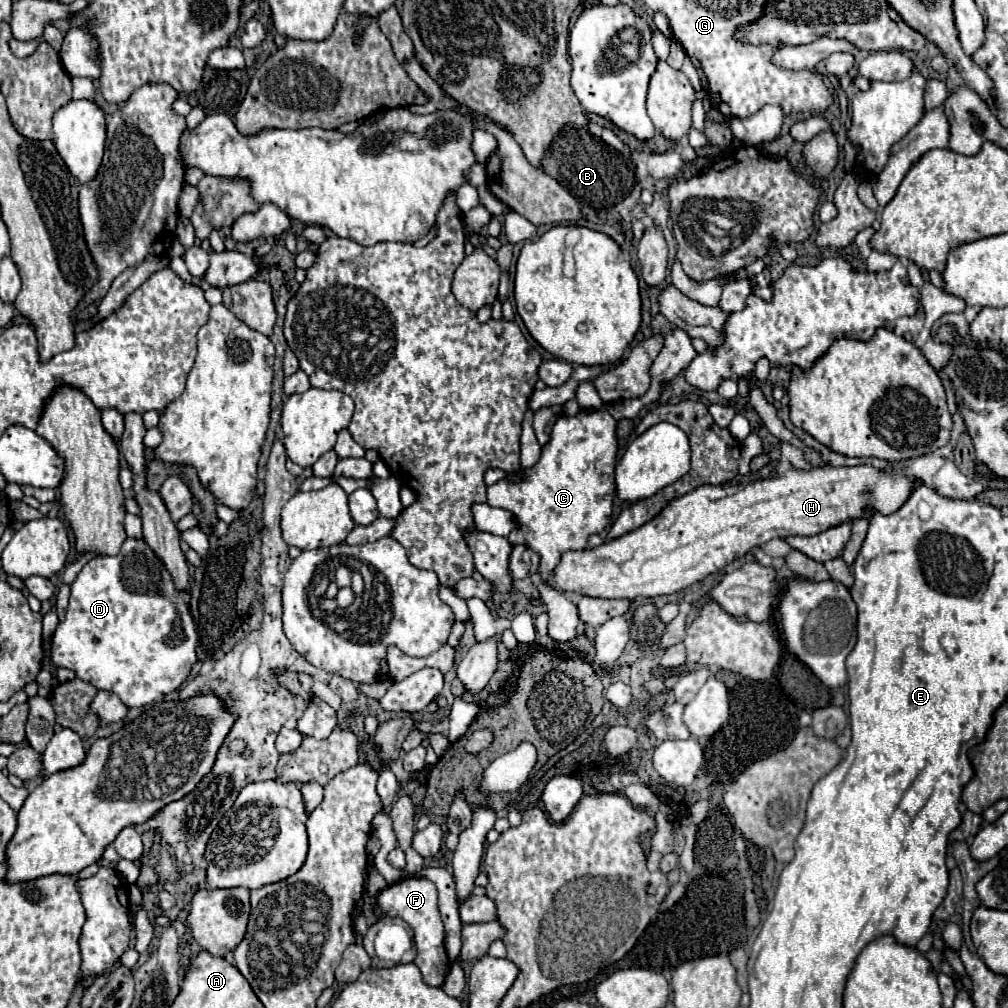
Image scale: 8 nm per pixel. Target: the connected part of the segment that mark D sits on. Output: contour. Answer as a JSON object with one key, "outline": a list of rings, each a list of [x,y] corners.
{"outline":[[[126,537],[126,541],[122,543],[118,555],[98,555],[96,559],[88,561],[82,571],[78,573],[78,577],[74,579],[74,583],[70,585],[70,605],[66,611],[66,619],[58,625],[54,637],[52,637],[52,663],[56,667],[66,667],[76,671],[76,675],[88,683],[92,683],[96,689],[106,689],[112,691],[116,695],[120,695],[120,699],[128,705],[128,707],[146,707],[146,705],[154,705],[164,701],[164,697],[172,691],[176,691],[190,675],[194,663],[196,663],[196,647],[198,647],[200,635],[198,635],[198,627],[194,623],[194,617],[190,613],[190,593],[182,591],[176,587],[172,575],[168,573],[168,569],[164,567],[164,563],[158,559],[158,555],[150,549],[150,545],[144,539],[136,539],[136,537]]]}

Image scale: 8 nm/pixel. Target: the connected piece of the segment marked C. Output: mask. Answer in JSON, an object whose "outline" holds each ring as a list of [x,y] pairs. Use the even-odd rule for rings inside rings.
{"outline":[[[606,407],[596,411],[580,411],[576,417],[558,417],[550,441],[542,447],[542,457],[532,469],[524,469],[524,481],[514,485],[512,481],[500,481],[488,487],[488,505],[502,507],[516,515],[516,523],[526,537],[526,545],[540,555],[540,577],[548,579],[552,569],[558,565],[560,557],[568,549],[586,549],[586,539],[592,533],[602,533],[610,523],[612,501],[614,501],[614,467],[618,457],[616,437],[616,419],[608,413]]]}

